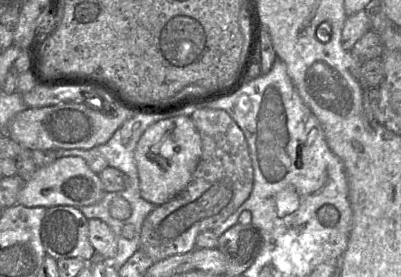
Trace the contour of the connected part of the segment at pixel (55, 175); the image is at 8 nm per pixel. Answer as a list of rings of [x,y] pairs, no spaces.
[[[77,156],[58,158],[55,162],[38,167],[35,173],[24,181],[17,196],[17,203],[26,207],[72,206],[82,207],[98,203],[105,191],[98,174],[94,173],[84,159]]]

